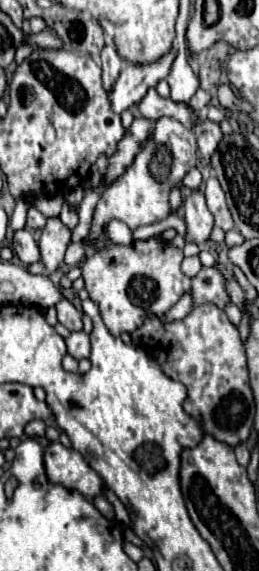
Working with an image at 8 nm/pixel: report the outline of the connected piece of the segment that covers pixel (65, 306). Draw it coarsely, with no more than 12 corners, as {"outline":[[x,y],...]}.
{"outline":[[68,302],[56,304],[58,322],[70,332],[82,330],[82,314]]}

